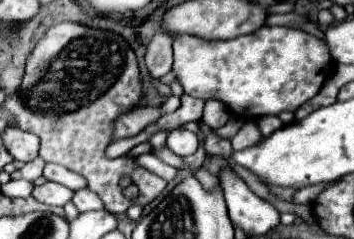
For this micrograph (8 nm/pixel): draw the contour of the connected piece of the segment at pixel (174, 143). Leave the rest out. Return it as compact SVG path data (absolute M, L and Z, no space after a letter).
M179 127L169 131L167 147L180 157L187 157L196 152L199 147L199 140L195 133Z

